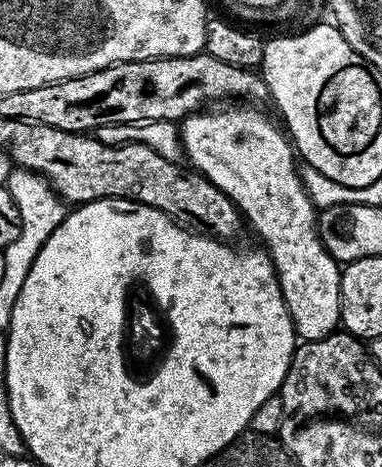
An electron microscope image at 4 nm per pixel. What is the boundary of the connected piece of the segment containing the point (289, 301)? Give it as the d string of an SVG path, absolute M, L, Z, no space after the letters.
M228 105L225 111L212 111L216 109L204 109L199 113L193 113L183 120L182 139L184 135L184 151L188 154L188 159L193 168L199 171L200 174L205 175L214 185L218 185L218 189L222 189L222 193L226 193L235 201L236 206L240 208L241 216L253 227L254 230L260 231L262 238L268 242L266 246L267 254L272 260L272 265L276 269L276 276L280 282L282 289L282 297L288 306L288 317L292 320L292 325L296 329L296 334L301 340L307 341L309 339L321 339L327 335L332 334L341 326L340 322L340 273L342 270L341 264L337 263L336 258L328 252L324 247L324 240L318 234L318 208L310 201L310 197L304 192L304 183L300 179L300 171L297 156L294 154L293 144L290 142L289 136L285 134L279 126L275 127L266 116L260 111L255 111L255 106L252 105Z

